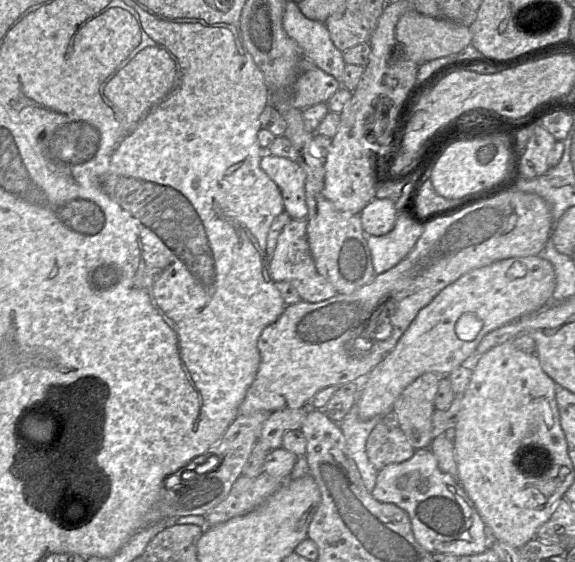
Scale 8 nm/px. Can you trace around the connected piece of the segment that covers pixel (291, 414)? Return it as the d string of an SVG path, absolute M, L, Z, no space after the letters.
M309 407L300 409L282 409L272 412L262 425L259 440L268 445L270 450L282 447L282 436L286 431L300 429Z

